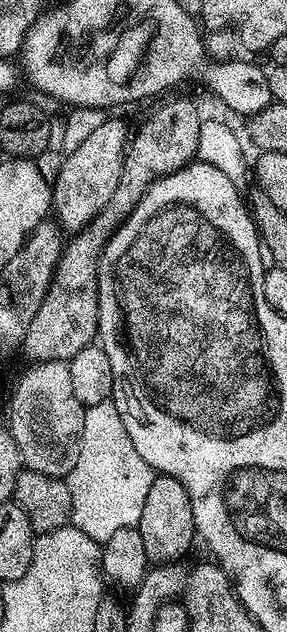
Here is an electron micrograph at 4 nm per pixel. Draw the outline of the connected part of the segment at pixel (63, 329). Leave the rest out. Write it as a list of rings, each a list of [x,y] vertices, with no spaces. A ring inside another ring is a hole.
[[[168,100],[141,126],[140,133],[129,139],[118,178],[118,187],[114,189],[114,194],[110,194],[110,202],[106,202],[100,212],[71,237],[72,241],[65,246],[61,256],[59,253],[56,260],[56,270],[52,273],[52,285],[48,288],[42,306],[38,306],[38,314],[34,314],[34,322],[30,322],[24,335],[22,349],[29,356],[29,361],[63,360],[67,362],[72,359],[74,354],[78,354],[78,350],[82,350],[87,344],[93,343],[97,339],[100,331],[100,319],[98,318],[100,255],[104,253],[108,239],[124,223],[124,219],[136,209],[138,202],[146,195],[153,182],[182,170],[187,164],[191,164],[197,159],[196,151],[198,150],[198,134],[201,123],[202,115],[200,116],[199,110],[190,101]]]

